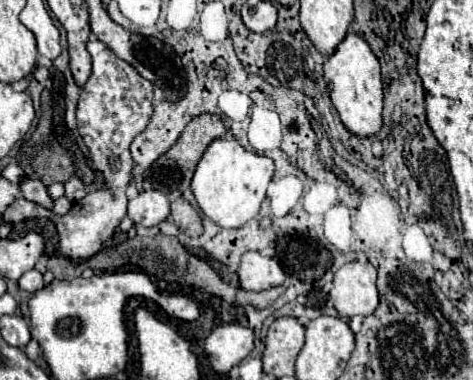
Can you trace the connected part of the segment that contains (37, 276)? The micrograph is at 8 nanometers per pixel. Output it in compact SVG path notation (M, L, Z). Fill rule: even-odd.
M29 270L29 272L23 274L21 280L19 280L19 288L27 290L27 292L35 292L35 290L39 290L39 288L43 288L43 286L45 286L45 284L43 284L43 274L41 274L39 270Z

